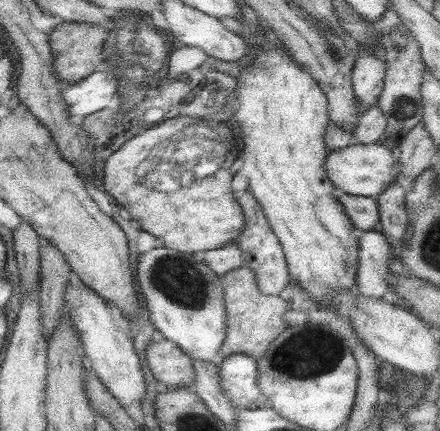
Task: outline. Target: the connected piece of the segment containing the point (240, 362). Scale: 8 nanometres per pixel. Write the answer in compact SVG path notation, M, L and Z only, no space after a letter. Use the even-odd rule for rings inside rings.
M230 354L221 359L218 377L221 392L235 410L252 410L268 405L255 385L255 359L244 354Z

